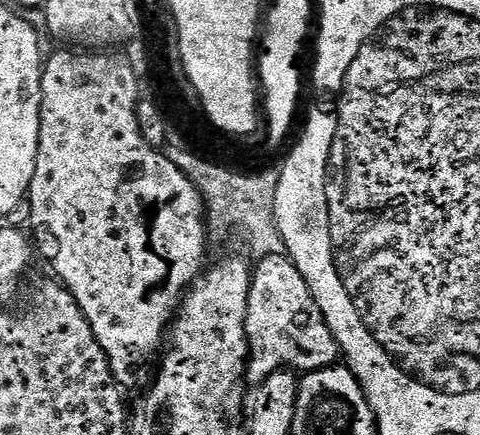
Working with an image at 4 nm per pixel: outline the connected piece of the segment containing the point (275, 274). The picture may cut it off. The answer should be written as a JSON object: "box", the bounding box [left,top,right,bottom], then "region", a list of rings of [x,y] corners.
{"box":[246,253,341,384],"region":[[[287,253],[266,256],[255,263],[246,308],[246,336],[248,337],[246,378],[249,383],[252,381],[252,384],[266,381],[271,374],[279,370],[307,372],[335,366],[341,357],[336,337],[330,332],[306,280],[302,280],[302,272],[298,272],[298,268]]]}

